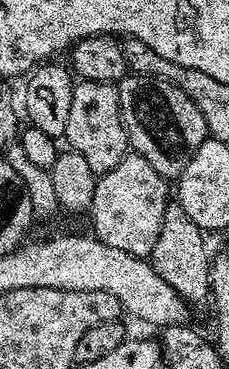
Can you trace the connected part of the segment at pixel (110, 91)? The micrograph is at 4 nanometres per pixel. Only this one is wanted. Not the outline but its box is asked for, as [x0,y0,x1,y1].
[65,79,129,176]

